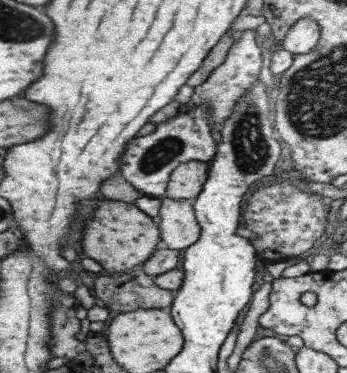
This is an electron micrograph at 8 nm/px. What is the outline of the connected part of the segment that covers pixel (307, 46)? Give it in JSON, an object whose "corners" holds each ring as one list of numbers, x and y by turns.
{"corners":[[303,17,288,30,281,47,294,54,309,53,319,41,320,29,315,19]]}

